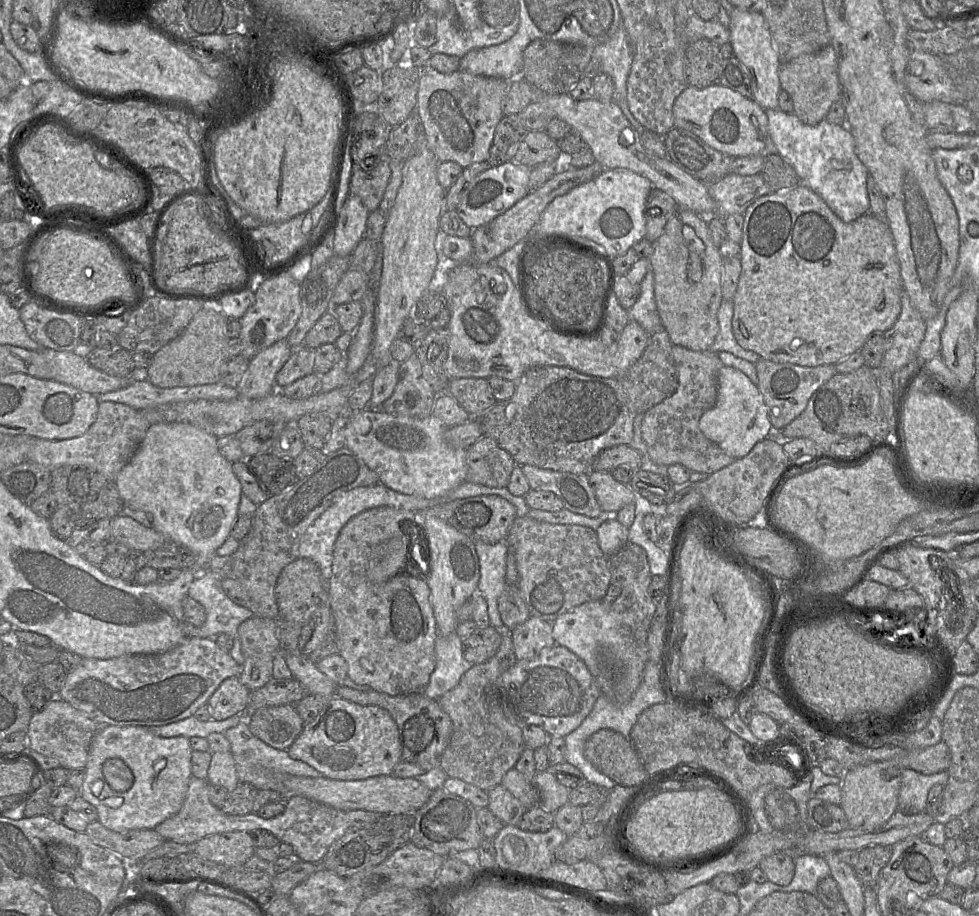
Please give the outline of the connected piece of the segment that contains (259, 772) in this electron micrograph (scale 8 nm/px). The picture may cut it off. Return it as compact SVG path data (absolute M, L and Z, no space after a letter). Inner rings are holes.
M243 720L229 728L225 733L231 745L231 753L235 761L239 782L248 782L257 789L277 790L277 776L290 774L301 777L318 778L322 774L309 764L291 758L286 750L275 749L254 736Z

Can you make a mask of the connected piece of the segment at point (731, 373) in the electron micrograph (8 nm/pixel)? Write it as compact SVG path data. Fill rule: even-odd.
M724 365L718 373L716 402L701 416L699 428L707 439L717 444L727 455L739 459L748 455L755 444L766 439L772 425L757 385L743 372Z

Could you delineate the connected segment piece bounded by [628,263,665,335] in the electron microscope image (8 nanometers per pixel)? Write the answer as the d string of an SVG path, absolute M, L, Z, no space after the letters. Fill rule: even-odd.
M650 263L640 286L640 296L636 303L628 310L630 319L636 321L650 335L665 330L657 310L654 295L654 274L650 268Z

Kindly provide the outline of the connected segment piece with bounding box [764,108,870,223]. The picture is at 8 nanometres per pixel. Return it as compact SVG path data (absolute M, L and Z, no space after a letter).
M780 108L764 110L768 117L768 134L776 146L778 154L796 171L801 185L805 185L817 193L845 223L853 222L869 213L868 171L855 152L855 142L847 126L831 124L827 120L823 120L817 125L807 125L795 113L786 113Z

